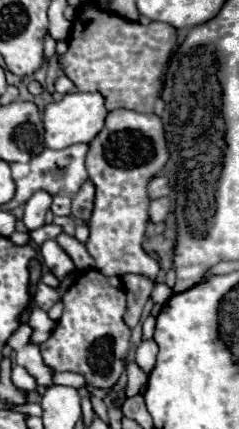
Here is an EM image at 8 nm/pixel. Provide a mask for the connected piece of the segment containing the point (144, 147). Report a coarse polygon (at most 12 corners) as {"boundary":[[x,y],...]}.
{"boundary":[[111,111],[89,143],[87,251],[145,275],[147,183],[169,159],[155,113]]}

